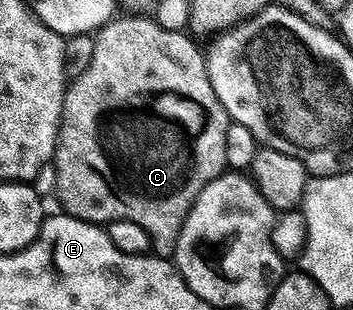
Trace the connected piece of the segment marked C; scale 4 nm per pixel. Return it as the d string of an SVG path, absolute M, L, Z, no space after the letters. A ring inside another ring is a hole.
M114 17L96 32L90 64L66 86L61 110L61 128L57 130L57 149L51 160L51 171L53 167L53 175L57 178L57 199L61 202L60 210L64 214L74 215L76 219L98 225L107 225L111 221L135 221L135 225L146 231L152 254L169 257L177 248L177 238L183 229L187 213L193 208L193 202L208 183L215 181L226 170L227 131L231 120L219 97L215 97L215 89L211 89L206 52L200 51L192 43L194 40L185 31L163 29L153 17L129 18L133 19Z

